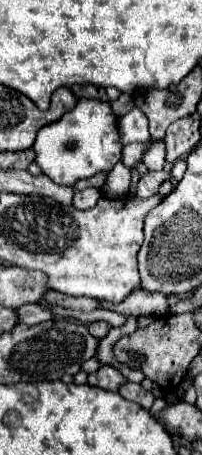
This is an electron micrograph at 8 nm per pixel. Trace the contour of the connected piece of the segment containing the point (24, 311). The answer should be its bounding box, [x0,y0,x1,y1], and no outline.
[19,303,55,325]

